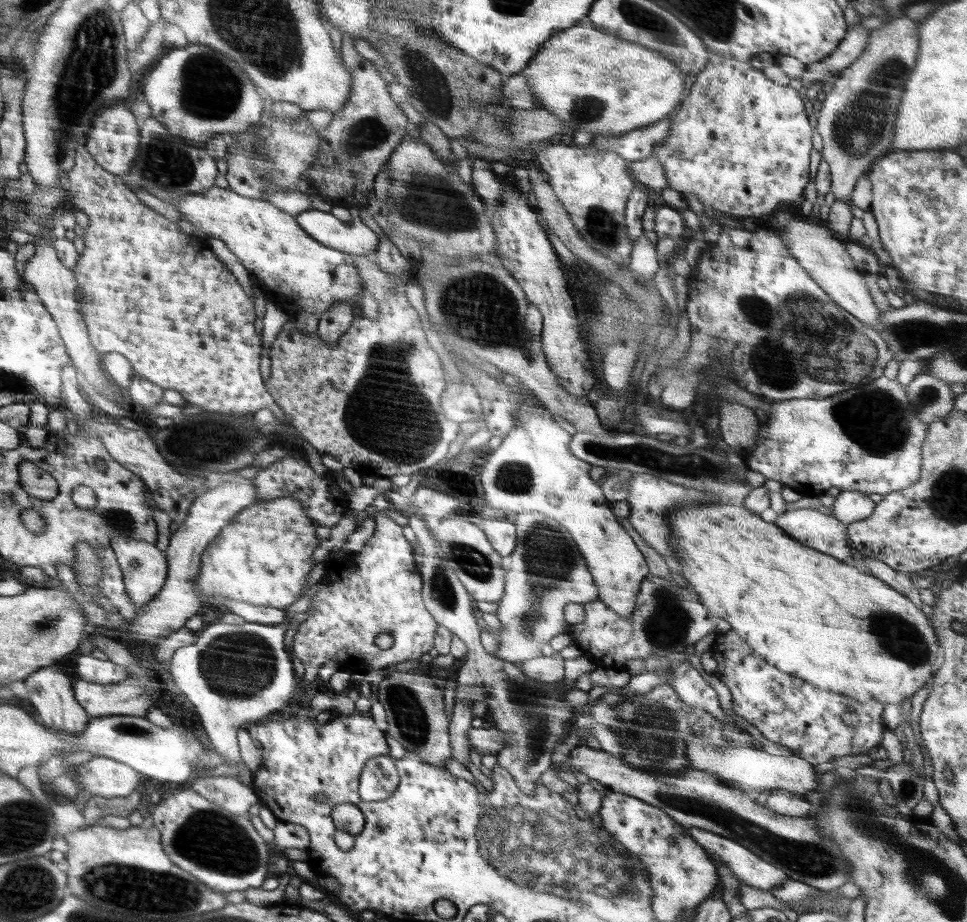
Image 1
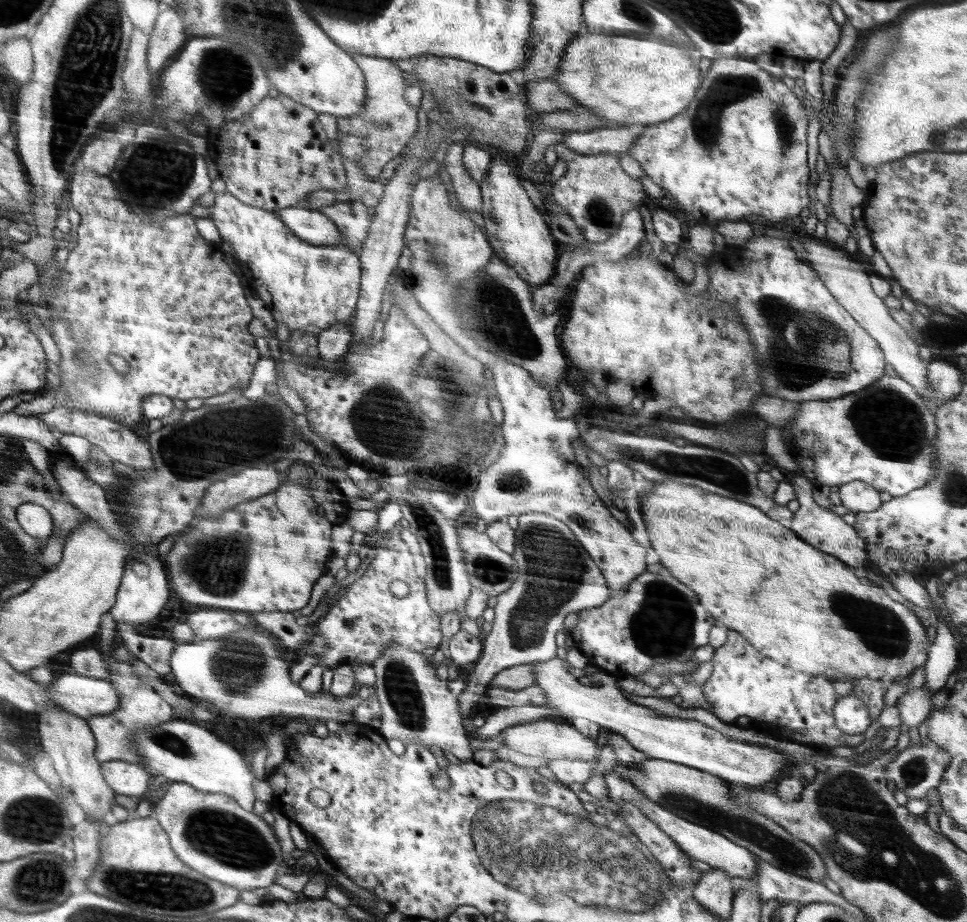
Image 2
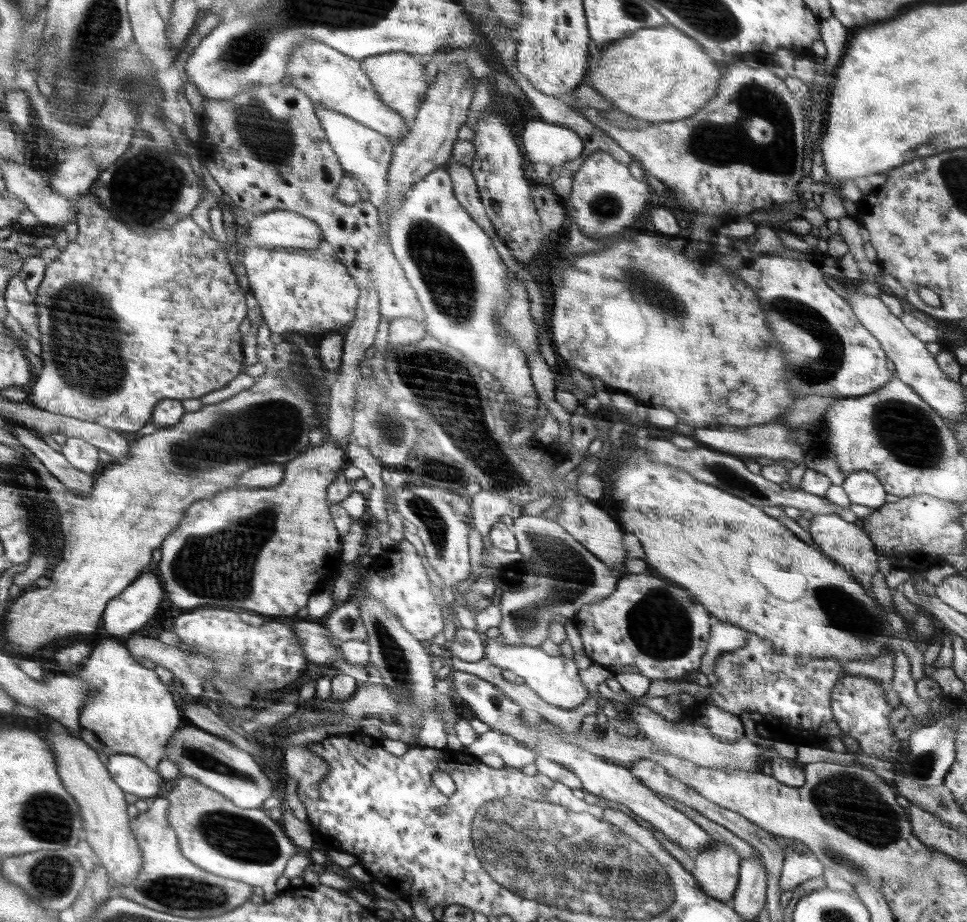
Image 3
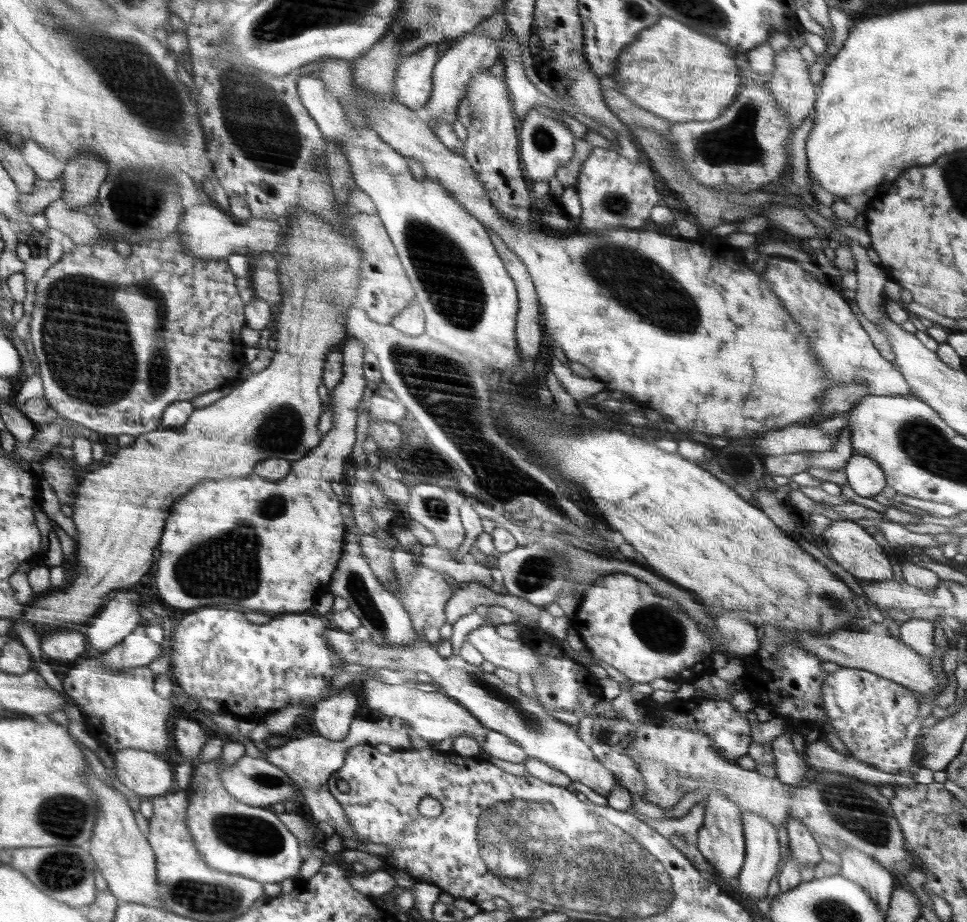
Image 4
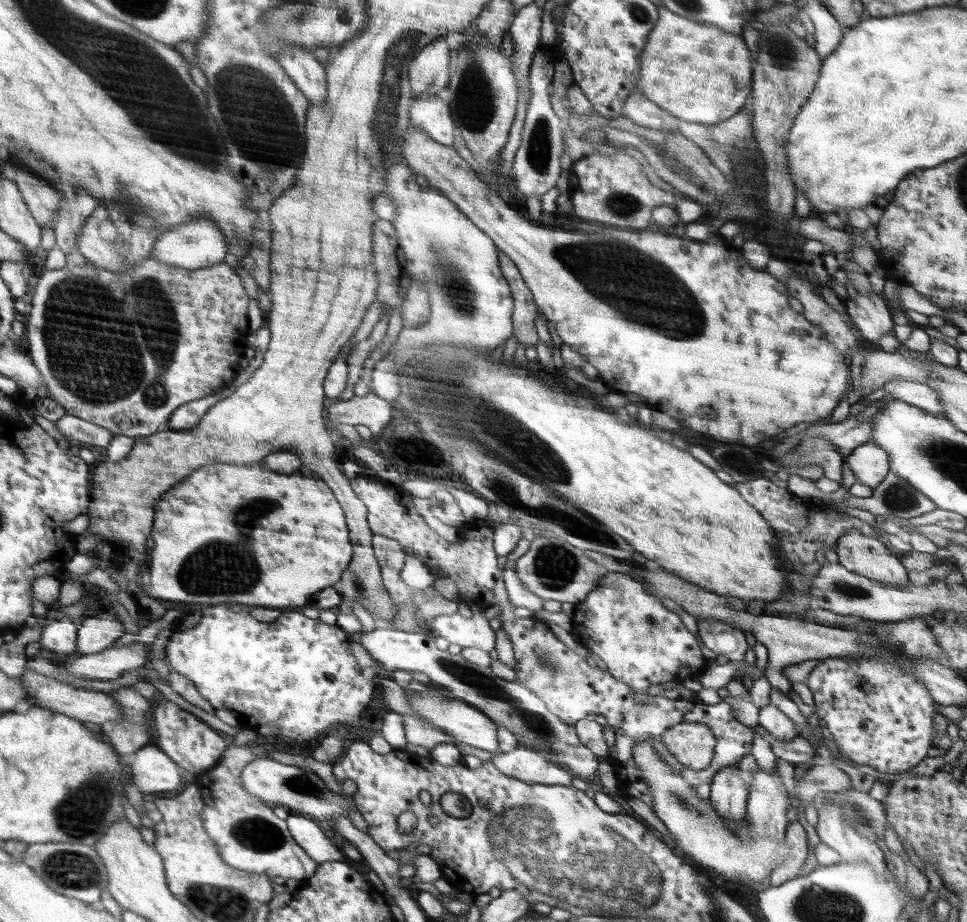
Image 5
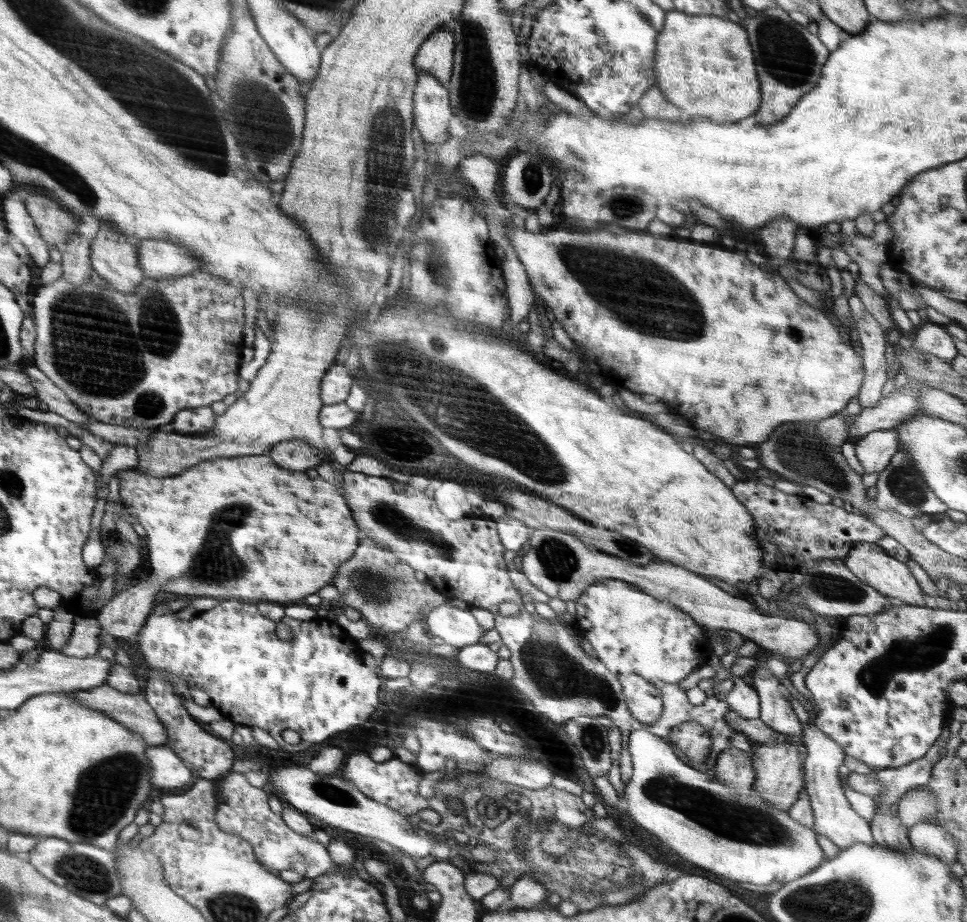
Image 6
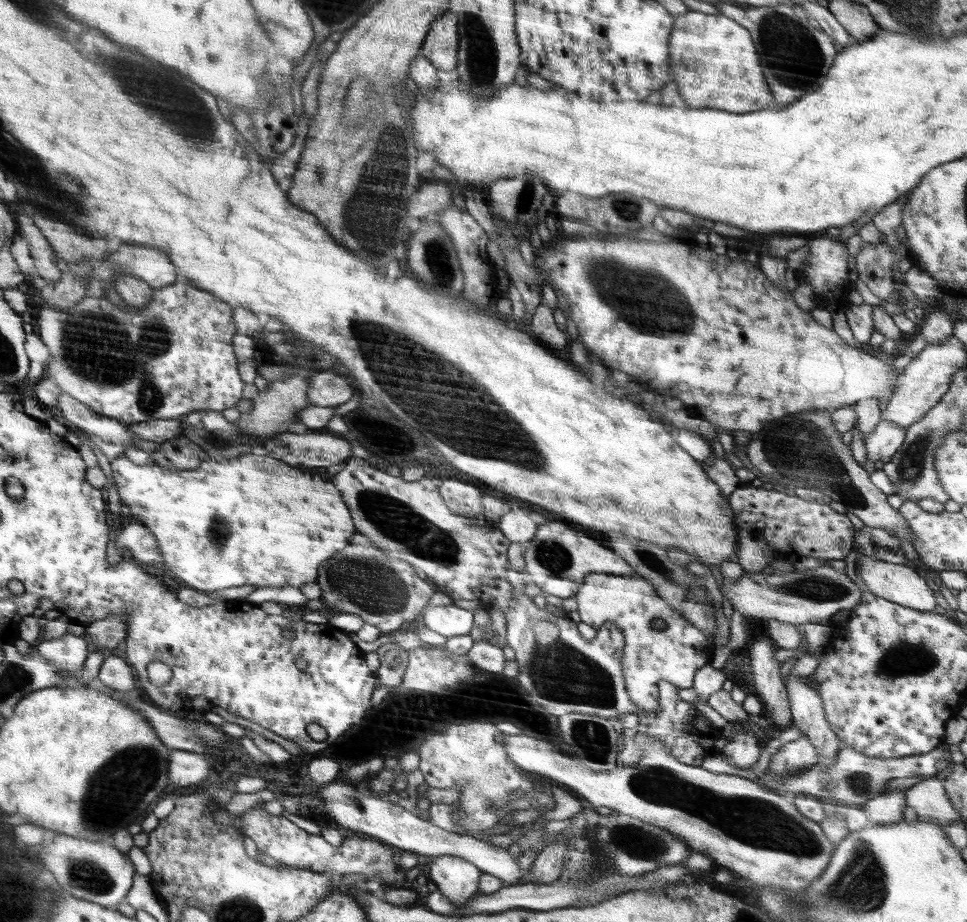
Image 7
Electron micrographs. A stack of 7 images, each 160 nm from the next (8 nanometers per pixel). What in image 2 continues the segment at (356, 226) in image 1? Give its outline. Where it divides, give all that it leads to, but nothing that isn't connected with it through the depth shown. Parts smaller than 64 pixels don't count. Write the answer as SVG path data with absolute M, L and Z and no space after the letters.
M288 207L276 211L281 221L294 234L315 245L340 245L341 232L324 213L306 207Z

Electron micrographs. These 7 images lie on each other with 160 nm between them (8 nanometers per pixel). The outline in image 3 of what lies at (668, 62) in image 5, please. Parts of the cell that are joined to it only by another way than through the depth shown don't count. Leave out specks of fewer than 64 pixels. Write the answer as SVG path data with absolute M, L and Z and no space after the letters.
M674 26L664 28L646 28L638 30L638 34L630 34L628 38L612 42L601 49L591 49L588 62L588 74L584 84L597 90L607 98L615 108L638 118L644 126L692 117L712 97L717 96L722 72L716 66L716 60L705 53L705 49Z

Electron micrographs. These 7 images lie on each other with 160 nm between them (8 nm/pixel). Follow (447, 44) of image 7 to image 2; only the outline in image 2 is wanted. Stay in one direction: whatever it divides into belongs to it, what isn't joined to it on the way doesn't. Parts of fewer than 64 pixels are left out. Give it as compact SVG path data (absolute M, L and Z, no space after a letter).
M356 53L352 54L352 57L356 60L358 67L365 73L368 92L361 113L350 117L337 117L337 139L342 139L346 135L358 135L358 137L366 139L365 153L361 156L361 159L357 160L357 164L363 170L365 176L370 179L378 179L382 170L386 170L386 166L390 166L390 160L396 158L402 152L402 148L406 146L410 136L416 132L418 116L416 116L416 110L412 110L406 104L406 100L402 98L402 92L404 92L408 82L404 84L402 72L392 64L392 60Z

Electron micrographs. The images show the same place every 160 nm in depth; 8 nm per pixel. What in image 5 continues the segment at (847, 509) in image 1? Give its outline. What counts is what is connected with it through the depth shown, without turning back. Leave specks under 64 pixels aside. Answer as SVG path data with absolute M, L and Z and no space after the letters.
M875 442L857 446L845 459L856 481L873 490L884 481L889 471L888 453Z

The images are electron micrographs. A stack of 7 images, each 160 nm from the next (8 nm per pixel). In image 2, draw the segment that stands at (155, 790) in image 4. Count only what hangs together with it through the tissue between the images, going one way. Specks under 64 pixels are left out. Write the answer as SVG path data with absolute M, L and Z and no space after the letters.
M114 759L102 763L101 768L106 784L114 792L126 796L140 796L146 792L146 769L138 763Z

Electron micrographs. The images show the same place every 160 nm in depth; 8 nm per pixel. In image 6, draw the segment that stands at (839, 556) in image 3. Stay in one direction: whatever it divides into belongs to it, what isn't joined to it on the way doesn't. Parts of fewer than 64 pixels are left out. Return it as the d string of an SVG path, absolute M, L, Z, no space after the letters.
M858 542L853 550L844 559L844 566L847 566L862 582L874 587L880 594L901 604L916 604L924 606L922 588L918 585L916 578L908 570L908 567L885 554L882 548L875 543Z

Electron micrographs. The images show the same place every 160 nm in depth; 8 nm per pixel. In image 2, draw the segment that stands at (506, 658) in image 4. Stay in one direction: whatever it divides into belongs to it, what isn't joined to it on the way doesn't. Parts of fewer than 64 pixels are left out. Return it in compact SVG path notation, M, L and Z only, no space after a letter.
M557 656L542 662L532 662L536 684L544 690L546 702L554 705L555 713L572 720L580 717L596 722L604 731L613 732L617 736L624 737L634 748L645 752L650 759L677 762L677 764L689 768L706 771L708 774L720 777L725 782L735 783L739 786L745 786L745 788L766 784L772 778L776 778L787 766L786 756L769 747L729 737L695 719L658 715L651 708L630 702L618 687L618 675L605 676L605 681L600 687L581 684L574 675L568 672L564 662L567 661L559 659Z

